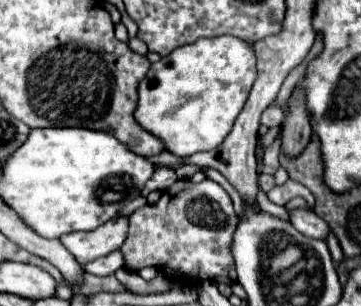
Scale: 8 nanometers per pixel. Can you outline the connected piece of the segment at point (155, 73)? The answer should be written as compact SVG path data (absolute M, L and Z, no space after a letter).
M230 35L198 39L186 47L178 47L178 51L172 51L150 67L148 75L142 79L142 83L138 83L138 105L134 111L134 119L144 131L150 131L158 139L162 139L164 149L176 157L190 157L198 151L210 151L218 147L230 133L234 119L246 103L254 79L256 67L252 45L242 43L240 39L234 39Z

